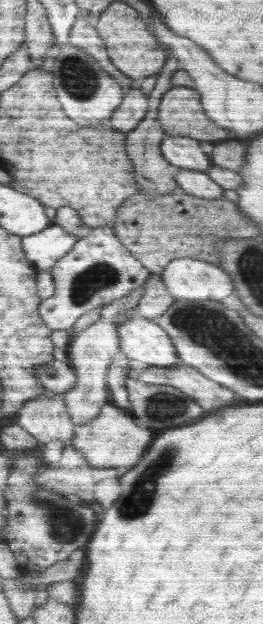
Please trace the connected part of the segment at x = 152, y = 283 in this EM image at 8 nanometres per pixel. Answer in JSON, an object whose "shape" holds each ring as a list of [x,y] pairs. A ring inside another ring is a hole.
{"shape":[[[151,273],[141,287],[143,287],[143,293],[135,313],[140,317],[156,321],[175,299],[166,289],[161,274]]]}

